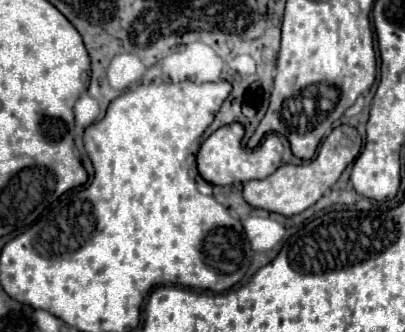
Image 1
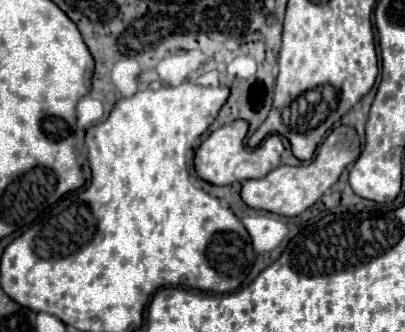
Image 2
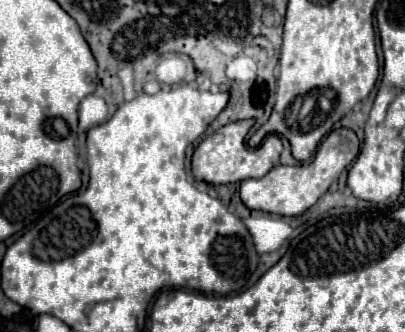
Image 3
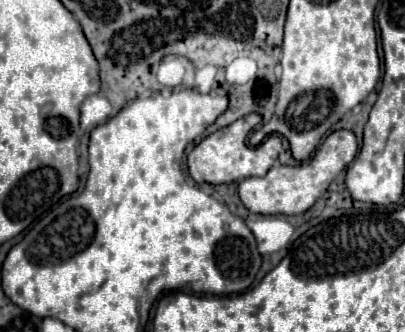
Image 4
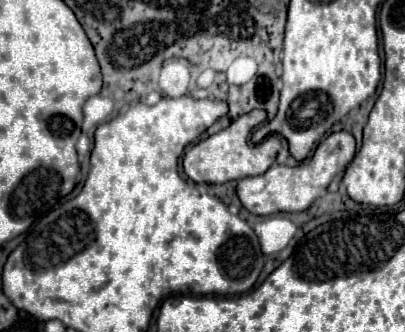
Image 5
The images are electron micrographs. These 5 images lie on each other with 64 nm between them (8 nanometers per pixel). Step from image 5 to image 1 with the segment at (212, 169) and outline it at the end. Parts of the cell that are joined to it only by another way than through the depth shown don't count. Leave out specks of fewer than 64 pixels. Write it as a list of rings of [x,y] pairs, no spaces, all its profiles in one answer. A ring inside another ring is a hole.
[[[228,124],[218,128],[214,134],[210,134],[198,154],[196,154],[196,164],[198,164],[198,172],[200,176],[216,186],[228,186],[228,184],[236,184],[236,182],[248,182],[254,178],[266,178],[270,176],[278,166],[280,166],[280,158],[282,158],[282,142],[276,134],[268,134],[262,138],[262,142],[254,148],[248,150],[242,146],[242,138],[244,138],[244,126],[242,124]]]

